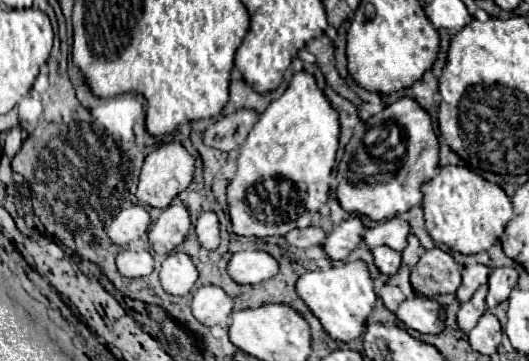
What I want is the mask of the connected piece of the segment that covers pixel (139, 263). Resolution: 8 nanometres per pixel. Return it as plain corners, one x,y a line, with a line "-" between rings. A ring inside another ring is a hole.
124,250
116,258
116,266
118,266
118,272
126,278
142,278
142,276
152,274
154,260
152,260
150,252
146,252
146,250
140,250
140,252

